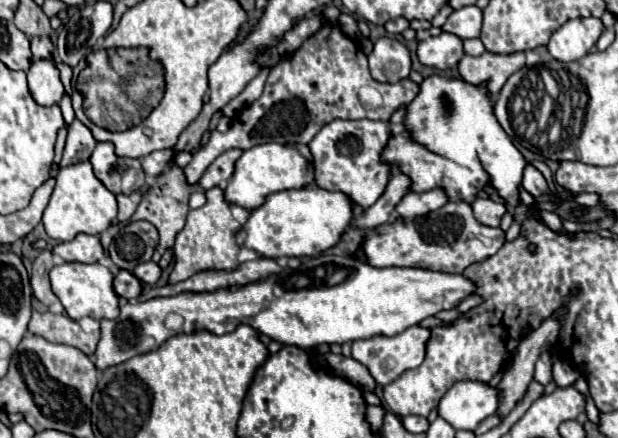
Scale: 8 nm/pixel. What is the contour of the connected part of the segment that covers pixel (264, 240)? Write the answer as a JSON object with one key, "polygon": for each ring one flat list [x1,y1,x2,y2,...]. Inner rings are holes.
{"polygon":[[316,186,274,192,260,208,254,208,242,224,242,230,246,232,244,246,264,258,318,256,338,244,340,234,350,226,350,220,352,202,342,192,328,192]]}

